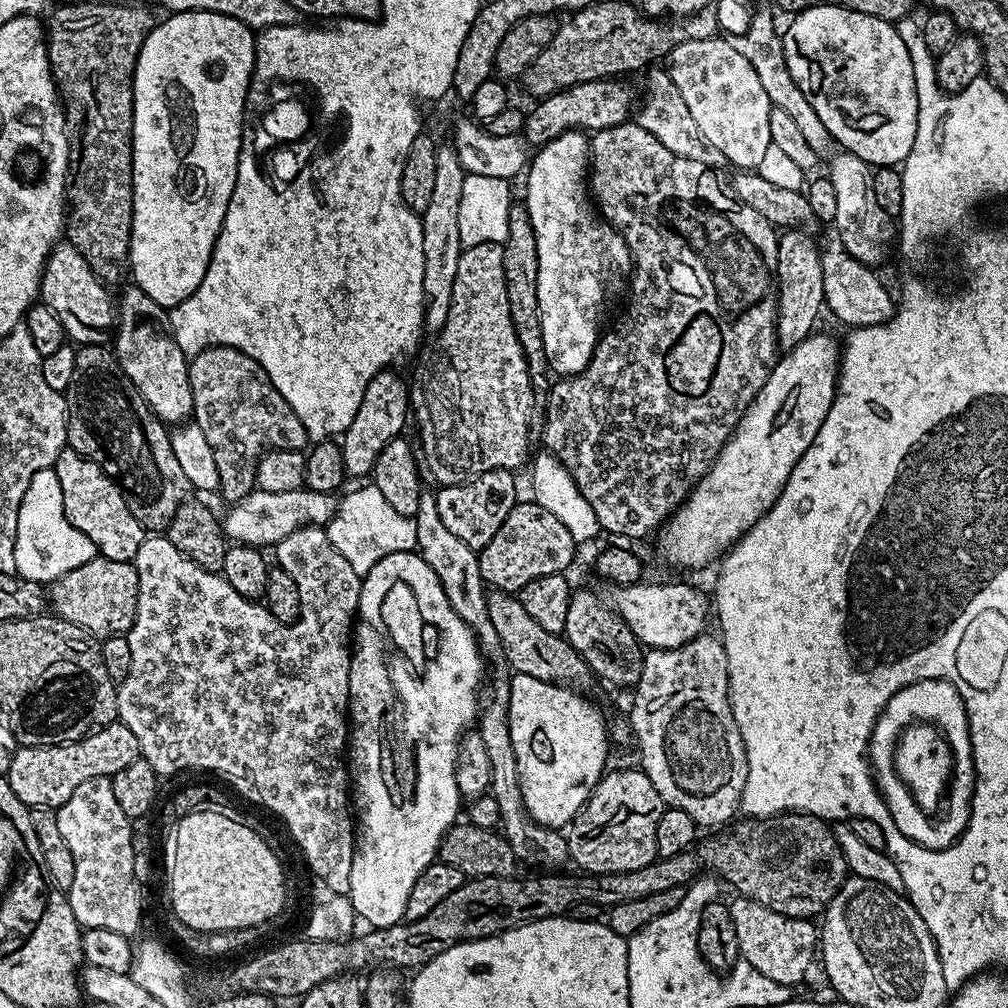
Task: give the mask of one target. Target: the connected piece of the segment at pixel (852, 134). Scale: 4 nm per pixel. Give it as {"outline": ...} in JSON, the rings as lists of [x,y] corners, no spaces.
{"outline":[[[825,2],[822,6],[807,8],[804,12],[797,12],[791,17],[788,29],[783,29],[782,39],[784,41],[784,53],[786,54],[786,66],[790,70],[790,78],[798,82],[798,90],[806,94],[810,106],[822,118],[822,126],[830,130],[833,141],[843,151],[852,152],[858,158],[862,158],[869,166],[900,166],[904,159],[910,154],[910,146],[914,146],[914,134],[918,130],[918,83],[916,84],[916,68],[912,65],[912,56],[908,53],[908,44],[900,37],[900,32],[891,20],[874,18],[870,14],[855,12],[849,8],[838,6],[834,2]]]}

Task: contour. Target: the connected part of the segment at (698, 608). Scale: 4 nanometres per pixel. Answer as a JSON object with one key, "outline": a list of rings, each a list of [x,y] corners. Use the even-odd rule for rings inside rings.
{"outline":[[[636,584],[617,587],[614,611],[640,639],[645,649],[677,648],[705,635],[710,620],[710,596],[692,584]]]}

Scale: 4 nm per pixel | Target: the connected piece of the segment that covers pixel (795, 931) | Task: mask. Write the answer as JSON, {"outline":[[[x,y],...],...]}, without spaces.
{"outline":[[[742,895],[731,901],[734,930],[738,934],[738,946],[743,960],[750,962],[758,974],[772,978],[779,984],[796,986],[796,983],[808,972],[808,967],[818,956],[818,928],[812,920],[790,918],[786,914],[778,914],[766,906]]]}

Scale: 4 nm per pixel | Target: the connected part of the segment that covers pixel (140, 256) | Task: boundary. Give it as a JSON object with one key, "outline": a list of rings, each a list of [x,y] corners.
{"outline":[[[178,12],[155,25],[152,33],[146,38],[142,50],[136,59],[136,73],[132,79],[134,94],[134,118],[132,119],[132,245],[128,248],[128,264],[130,276],[136,279],[135,287],[154,298],[157,309],[171,310],[202,282],[206,274],[206,266],[210,266],[212,251],[216,245],[218,234],[222,230],[222,222],[226,218],[226,210],[230,206],[230,194],[234,194],[234,186],[238,178],[238,162],[240,150],[245,147],[244,140],[244,103],[253,87],[254,62],[256,61],[256,38],[253,29],[247,28],[238,18],[230,18],[226,14],[213,12]]]}

